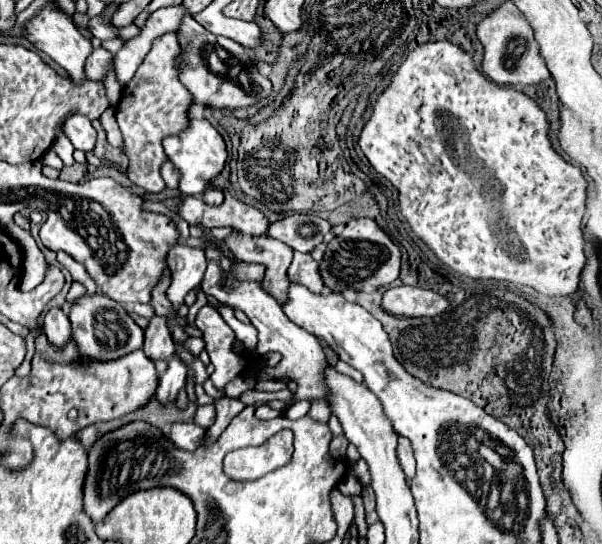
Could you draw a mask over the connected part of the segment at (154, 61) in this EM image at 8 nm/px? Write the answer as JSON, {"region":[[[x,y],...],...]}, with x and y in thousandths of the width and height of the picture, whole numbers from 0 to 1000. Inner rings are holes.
{"region":[[[274,61],[254,75],[251,94],[231,119],[224,142],[201,171],[201,189],[191,204],[194,230],[208,256],[208,285],[214,289],[214,318],[218,336],[241,351],[264,355],[274,347],[271,325],[264,318],[267,300],[277,296],[267,259],[281,248],[294,248],[314,233],[314,197],[321,189],[321,175],[297,149],[297,108],[301,83],[294,75],[294,61]]]}

